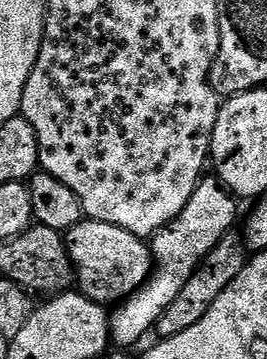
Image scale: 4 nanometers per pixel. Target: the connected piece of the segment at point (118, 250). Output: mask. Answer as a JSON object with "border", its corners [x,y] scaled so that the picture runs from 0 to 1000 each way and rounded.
{"border":[[[311,610],[281,635],[255,641],[240,663],[258,688],[258,716],[273,727],[300,813],[397,855],[449,844],[491,825],[524,794],[558,780],[558,766],[581,747],[562,685],[532,663],[491,655],[491,643],[461,643],[461,632],[431,632],[416,621]]]}

